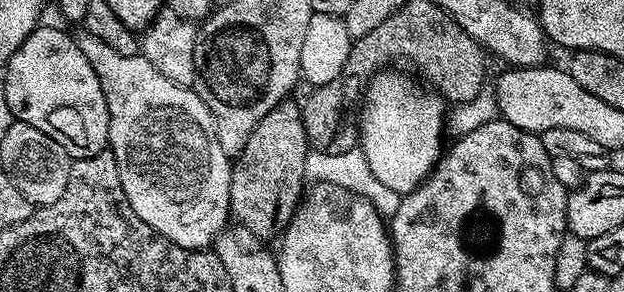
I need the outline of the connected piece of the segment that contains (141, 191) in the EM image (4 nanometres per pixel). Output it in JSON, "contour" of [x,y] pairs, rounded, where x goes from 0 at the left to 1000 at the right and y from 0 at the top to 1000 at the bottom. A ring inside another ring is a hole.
{"contour":[[[133,120],[125,130],[125,144],[136,202],[143,202],[143,229],[149,229],[149,243],[162,284],[162,312],[168,325],[168,353],[175,366],[171,493],[188,545],[188,586],[194,586],[194,640],[200,654],[200,682],[207,682],[213,723],[220,723],[223,747],[232,764],[239,764],[239,777],[245,777],[245,791],[256,798],[264,822],[284,832],[292,853],[325,860],[343,842],[349,812],[365,781],[364,757],[367,760],[370,743],[372,555],[361,531],[361,517],[354,517],[354,490],[348,476],[348,435],[335,366],[329,366],[329,353],[313,322],[311,301],[277,284],[277,271],[264,271],[264,257],[258,257],[258,243],[252,243],[252,229],[245,229],[245,216],[239,216],[226,188],[220,195],[188,188],[188,175],[181,175],[181,161],[162,147],[154,127]]]}

